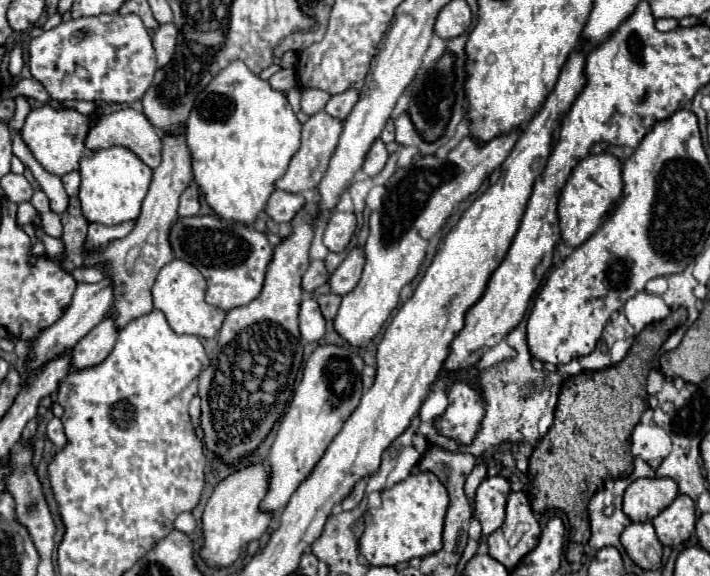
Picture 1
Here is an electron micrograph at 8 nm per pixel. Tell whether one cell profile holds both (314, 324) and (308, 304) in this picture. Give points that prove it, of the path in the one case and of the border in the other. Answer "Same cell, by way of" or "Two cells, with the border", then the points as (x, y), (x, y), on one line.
Same cell, by way of (308, 316)

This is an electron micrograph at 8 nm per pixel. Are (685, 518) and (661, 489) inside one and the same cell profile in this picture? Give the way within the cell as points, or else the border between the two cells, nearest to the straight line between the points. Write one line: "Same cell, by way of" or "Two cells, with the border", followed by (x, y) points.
Two cells, with the border (652, 521), (680, 493)

